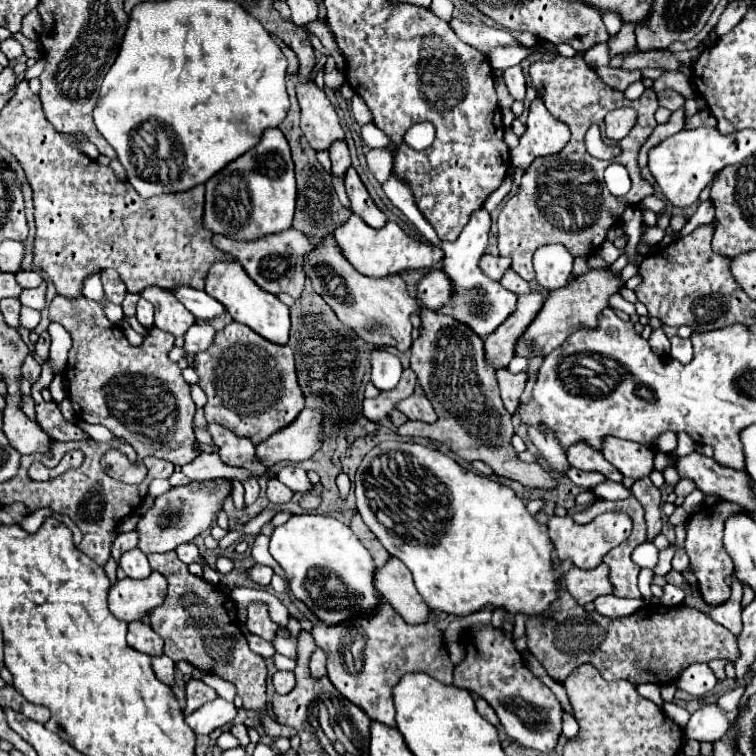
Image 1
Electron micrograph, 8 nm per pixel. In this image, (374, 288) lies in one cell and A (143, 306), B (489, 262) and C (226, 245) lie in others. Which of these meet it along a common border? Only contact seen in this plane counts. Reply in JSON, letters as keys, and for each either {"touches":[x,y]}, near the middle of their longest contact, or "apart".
{"A":"apart","B":"apart","C":{"touches":[302,259]}}

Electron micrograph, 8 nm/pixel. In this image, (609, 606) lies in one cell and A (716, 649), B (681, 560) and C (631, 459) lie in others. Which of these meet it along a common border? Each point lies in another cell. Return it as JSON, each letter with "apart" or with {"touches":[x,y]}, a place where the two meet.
{"A":{"touches":[618,616]},"B":"apart","C":"apart"}

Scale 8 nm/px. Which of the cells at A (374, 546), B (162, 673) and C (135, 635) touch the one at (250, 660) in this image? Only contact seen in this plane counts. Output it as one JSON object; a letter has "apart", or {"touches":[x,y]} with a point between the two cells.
{"A":"apart","B":{"touches":[169,657]},"C":{"touches":[159,636]}}

